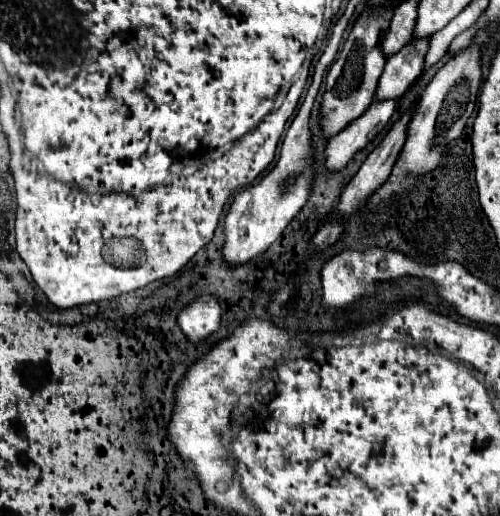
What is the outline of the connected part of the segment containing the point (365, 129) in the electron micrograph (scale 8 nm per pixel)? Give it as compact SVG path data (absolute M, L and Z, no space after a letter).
M391 98L373 102L359 118L355 118L347 128L343 128L337 136L333 136L325 150L327 168L329 170L345 168L347 162L351 162L353 156L387 126L395 108L397 102Z

